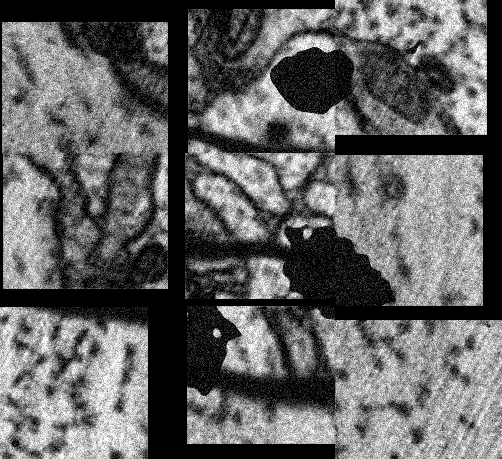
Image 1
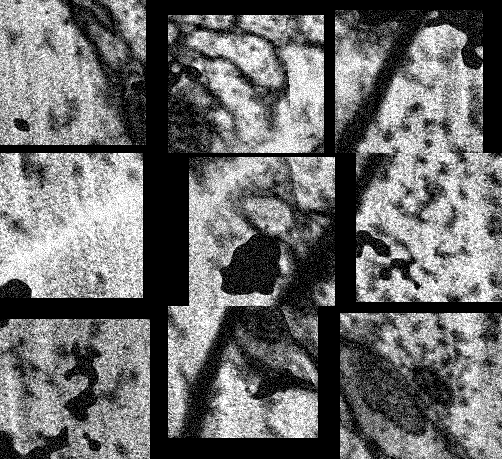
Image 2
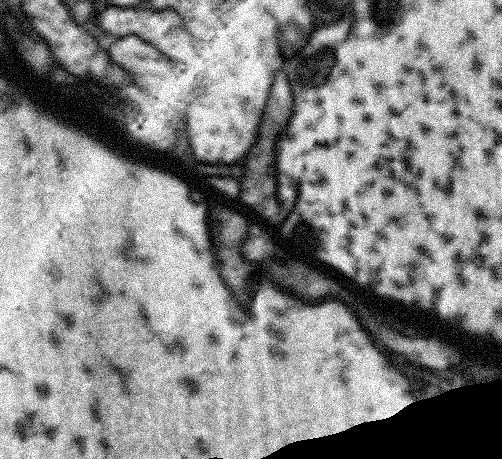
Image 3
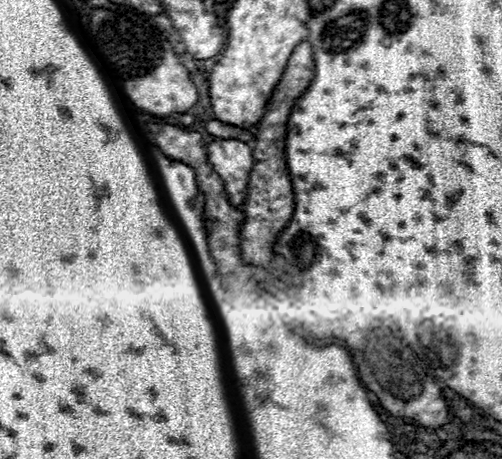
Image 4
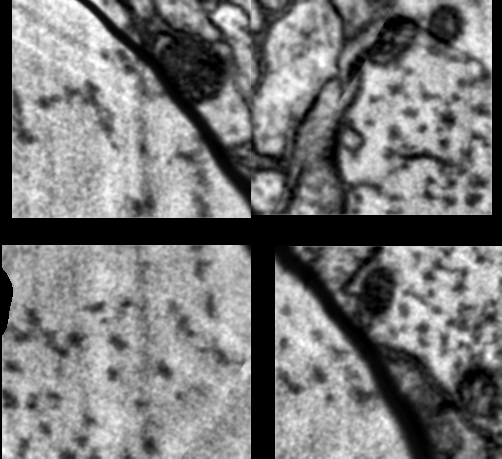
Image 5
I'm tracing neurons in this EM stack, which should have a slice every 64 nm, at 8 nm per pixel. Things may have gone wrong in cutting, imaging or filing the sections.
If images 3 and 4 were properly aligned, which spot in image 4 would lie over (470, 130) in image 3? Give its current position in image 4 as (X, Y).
(483, 138)

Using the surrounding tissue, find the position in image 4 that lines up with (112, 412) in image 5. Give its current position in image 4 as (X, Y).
(102, 357)

